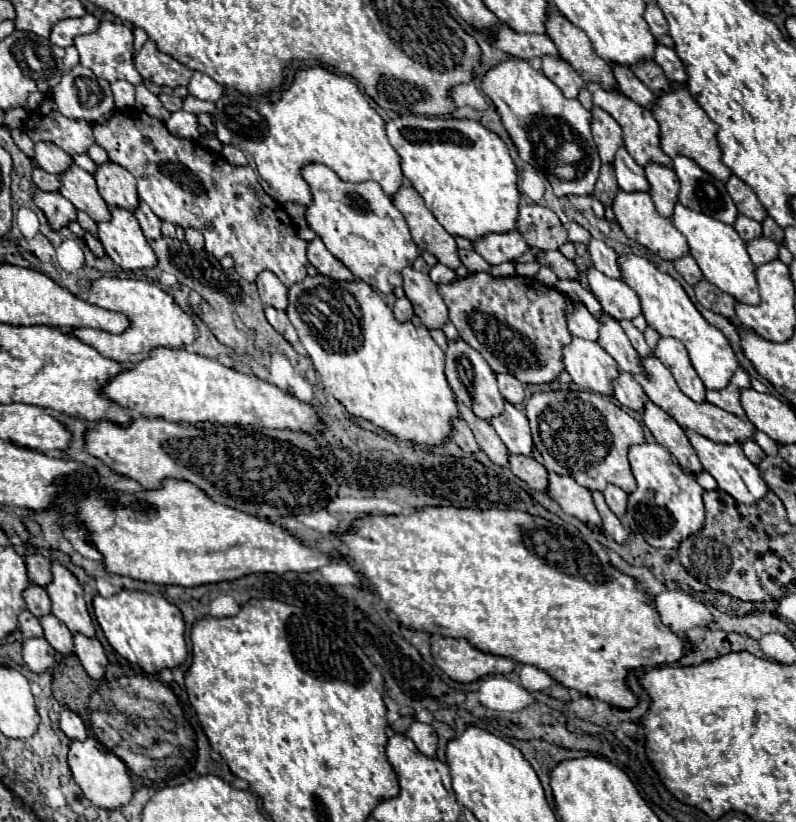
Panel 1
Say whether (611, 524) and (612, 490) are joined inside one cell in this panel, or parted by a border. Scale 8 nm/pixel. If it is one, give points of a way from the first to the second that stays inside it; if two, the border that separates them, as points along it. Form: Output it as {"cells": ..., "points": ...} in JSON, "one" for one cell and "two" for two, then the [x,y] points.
{"cells":"two","points":[[603,492],[603,496],[605,497],[608,507],[612,510],[612,513],[614,513],[614,515],[617,515],[619,518],[623,519]]}

